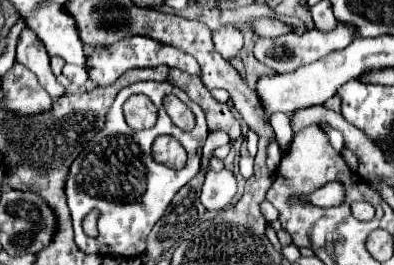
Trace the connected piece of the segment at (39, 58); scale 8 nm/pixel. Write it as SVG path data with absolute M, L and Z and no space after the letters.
M23 28L19 36L17 60L35 72L35 76L39 78L39 84L47 90L51 98L61 98L67 94L67 90L57 82L55 74L49 68L49 54L43 42L39 40L39 36L35 36L31 28Z

